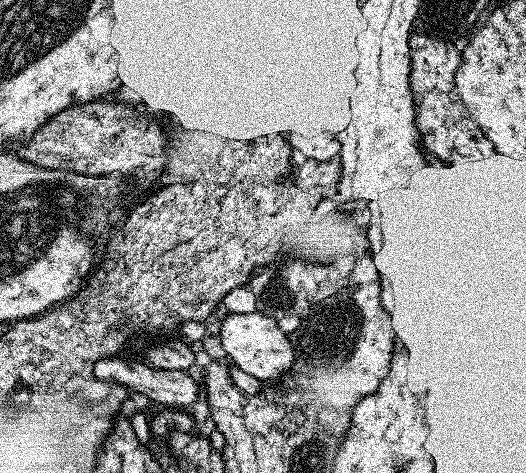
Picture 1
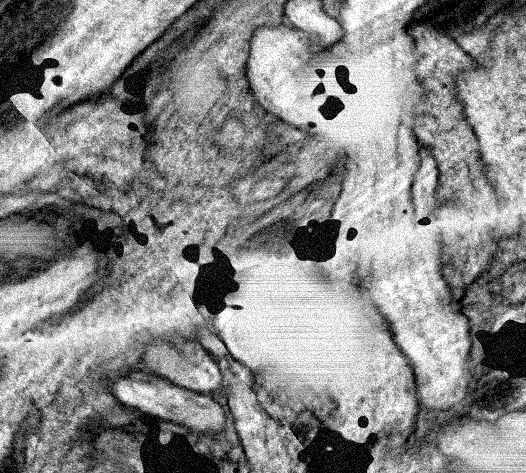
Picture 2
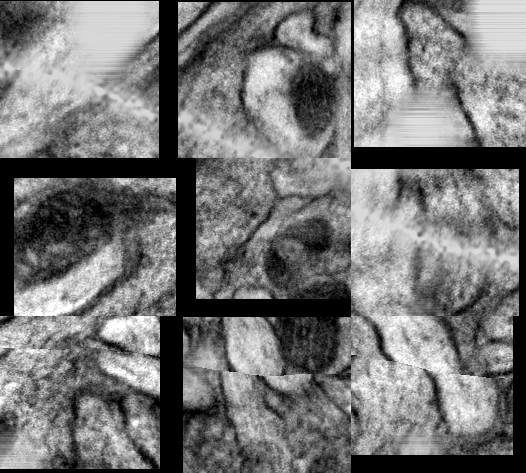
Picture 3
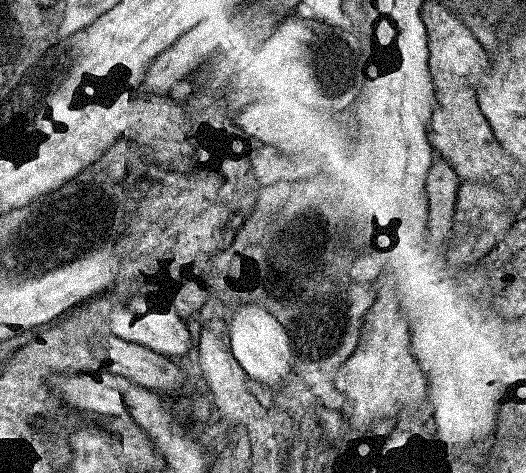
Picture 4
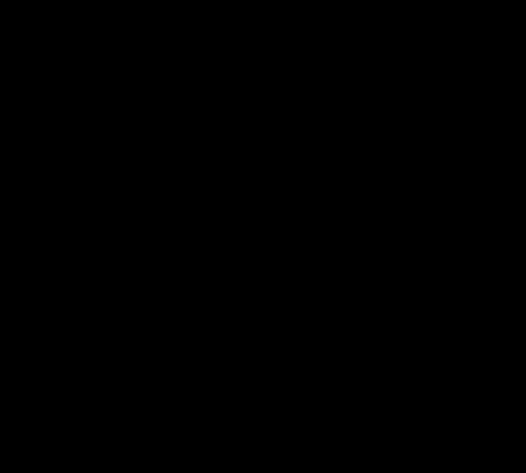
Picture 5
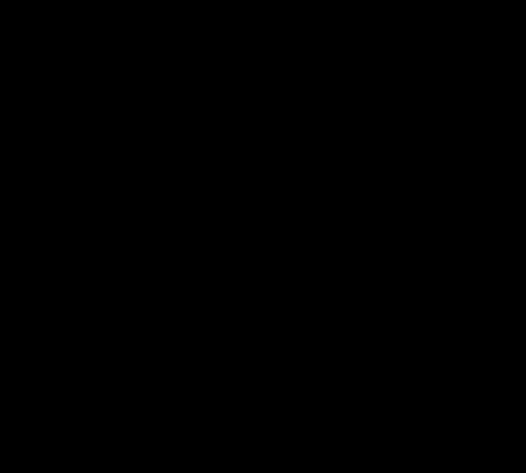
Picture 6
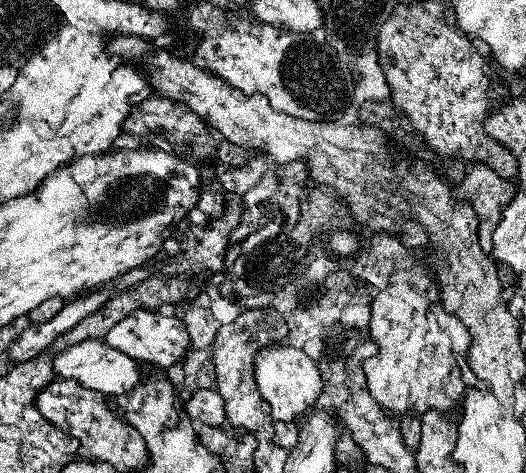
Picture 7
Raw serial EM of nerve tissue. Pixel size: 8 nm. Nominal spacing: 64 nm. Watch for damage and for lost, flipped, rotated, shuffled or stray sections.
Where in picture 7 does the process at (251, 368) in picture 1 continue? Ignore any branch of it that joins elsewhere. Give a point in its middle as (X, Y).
(288, 380)

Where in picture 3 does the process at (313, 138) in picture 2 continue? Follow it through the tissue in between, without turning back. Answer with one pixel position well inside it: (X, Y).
(317, 180)

